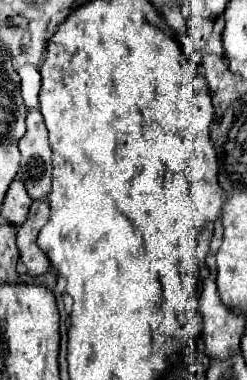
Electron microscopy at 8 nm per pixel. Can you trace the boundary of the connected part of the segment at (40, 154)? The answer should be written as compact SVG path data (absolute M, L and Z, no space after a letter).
M39 110L27 114L27 132L19 140L21 170L17 178L25 184L33 200L43 200L51 190L51 146Z

